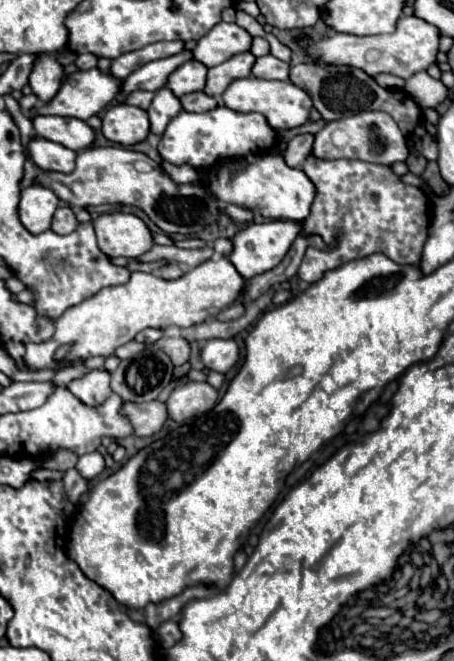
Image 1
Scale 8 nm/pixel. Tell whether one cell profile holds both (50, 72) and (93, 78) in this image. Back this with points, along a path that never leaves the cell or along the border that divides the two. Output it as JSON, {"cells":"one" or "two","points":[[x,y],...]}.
{"cells":"two","points":[[36,107],[40,108],[44,105],[47,105],[58,94],[58,91],[61,89],[61,86],[63,85],[64,77],[66,77],[67,75]]}

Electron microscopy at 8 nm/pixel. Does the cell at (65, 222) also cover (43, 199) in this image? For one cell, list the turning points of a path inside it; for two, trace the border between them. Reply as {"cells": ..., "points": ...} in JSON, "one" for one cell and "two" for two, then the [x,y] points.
{"cells":"two","points":[[51,228],[54,213],[56,212],[56,209],[59,207],[59,204],[62,203]]}

